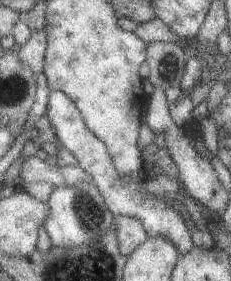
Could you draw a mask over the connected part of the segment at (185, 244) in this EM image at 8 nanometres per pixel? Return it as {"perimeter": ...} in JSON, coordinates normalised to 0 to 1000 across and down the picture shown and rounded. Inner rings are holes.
{"perimeter":[[[225,324],[199,406],[242,466],[251,502],[268,509],[277,530],[320,552],[338,591],[385,623],[494,769],[558,769],[597,779],[645,843],[697,840],[727,851],[779,893],[779,915],[827,893],[840,875],[827,833],[771,751],[740,733],[719,733],[719,722],[671,690],[632,687],[619,673],[619,644],[589,648],[519,623],[494,598],[463,520],[377,459],[351,399],[294,338]]]}

